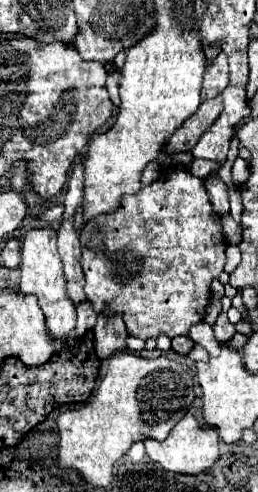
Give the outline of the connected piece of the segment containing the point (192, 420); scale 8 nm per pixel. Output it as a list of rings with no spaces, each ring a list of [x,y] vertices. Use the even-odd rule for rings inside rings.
[[[189,412],[185,414],[169,432],[169,436],[163,442],[157,440],[145,440],[147,456],[153,462],[159,462],[165,470],[177,472],[177,474],[199,474],[213,466],[213,462],[219,458],[219,438],[217,432],[211,426],[199,426],[197,418]]]

